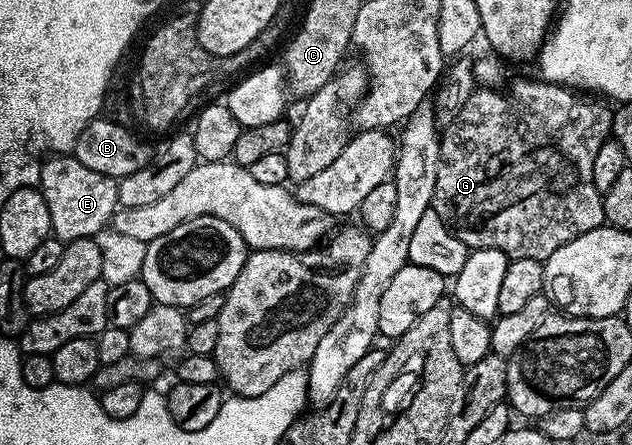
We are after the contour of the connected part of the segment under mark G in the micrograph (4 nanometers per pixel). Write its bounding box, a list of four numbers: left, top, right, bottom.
[431,79,613,261]

